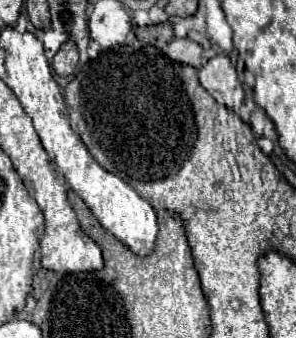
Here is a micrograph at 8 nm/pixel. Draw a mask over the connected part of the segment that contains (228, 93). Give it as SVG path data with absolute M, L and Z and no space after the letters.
M225 54L213 56L201 70L199 70L201 86L223 106L229 110L239 110L243 104L243 88L237 78L235 66Z

